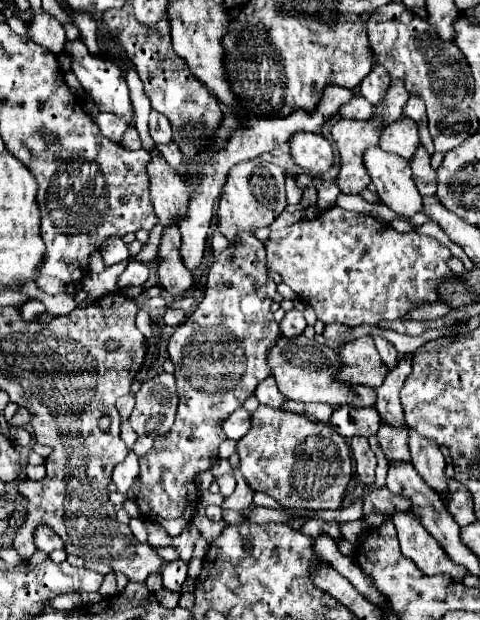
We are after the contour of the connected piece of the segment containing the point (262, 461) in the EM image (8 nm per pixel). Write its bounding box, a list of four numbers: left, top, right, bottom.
[238,405,352,509]

